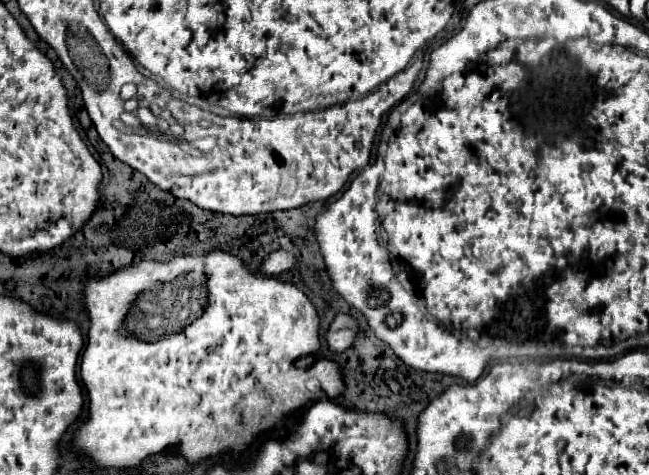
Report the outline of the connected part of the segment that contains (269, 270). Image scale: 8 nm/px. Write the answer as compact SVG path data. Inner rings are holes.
M278 249L278 251L274 251L274 253L270 253L266 257L266 261L262 265L262 271L266 275L276 275L276 273L282 273L286 269L292 269L296 263L298 263L298 257L296 255L292 255L290 251Z

